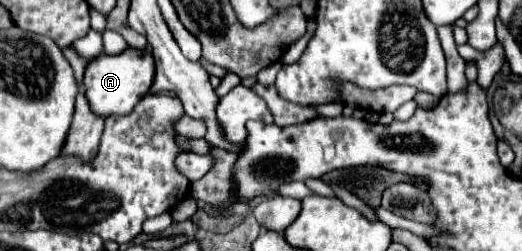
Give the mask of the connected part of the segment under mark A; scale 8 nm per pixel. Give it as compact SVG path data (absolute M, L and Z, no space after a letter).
M125 48L121 54L115 56L99 56L93 60L85 70L85 94L91 104L91 110L99 116L111 116L111 114L129 114L135 104L147 96L147 90L151 88L151 82L155 78L155 60L149 50L135 50Z

